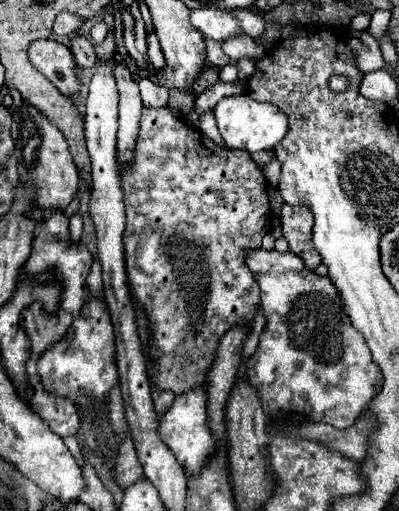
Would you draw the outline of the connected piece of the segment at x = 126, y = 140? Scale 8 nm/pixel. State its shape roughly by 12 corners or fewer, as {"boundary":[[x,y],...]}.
{"boundary":[[115,60],[119,90],[119,164],[133,152],[143,102],[125,62]]}

